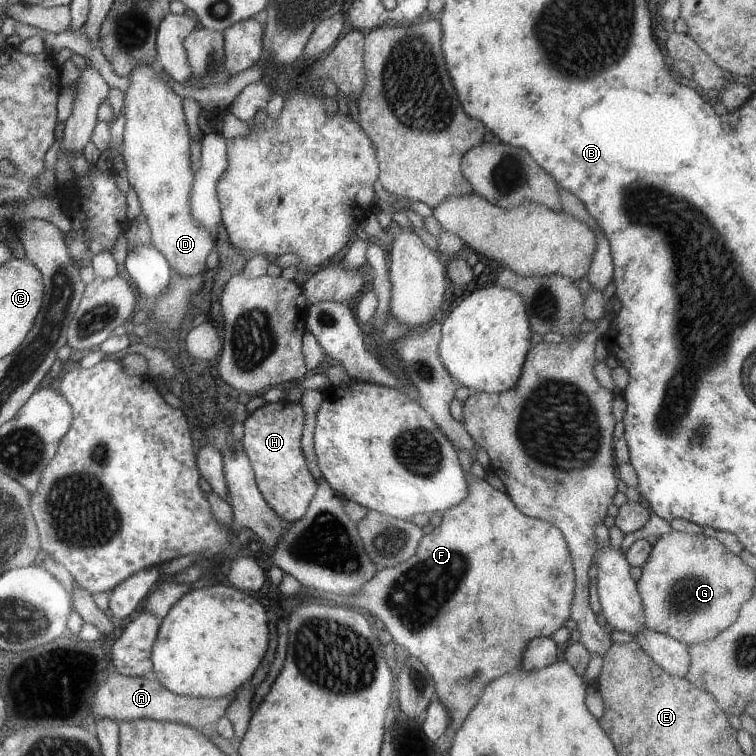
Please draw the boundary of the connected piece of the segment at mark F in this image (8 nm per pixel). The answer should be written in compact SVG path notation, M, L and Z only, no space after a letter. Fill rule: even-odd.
M469 473L466 474L467 495L462 502L456 506L446 509L442 515L442 522L434 527L430 534L425 534L419 542L416 554L407 558L405 561L392 567L381 568L378 572L367 580L362 588L353 595L337 595L327 593L326 591L306 589L306 596L316 596L334 600L338 605L344 605L352 608L364 608L368 610L375 618L380 618L385 624L385 629L391 634L394 642L404 646L410 656L418 658L428 672L435 680L436 698L447 708L451 721L447 726L446 738L454 738L457 730L464 724L474 705L480 700L481 694L488 686L489 682L507 674L514 669L520 669L523 666L523 654L529 642L536 637L550 637L558 630L565 626L565 622L570 619L571 604L574 598L575 589L575 568L572 562L571 552L567 545L566 539L559 528L553 524L543 521L536 517L529 517L522 514L514 501L507 493L493 488L486 480L480 479Z

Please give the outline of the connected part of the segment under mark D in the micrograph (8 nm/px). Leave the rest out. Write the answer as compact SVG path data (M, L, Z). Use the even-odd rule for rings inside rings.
M141 64L137 66L128 76L130 79L130 86L127 88L124 96L124 103L122 108L122 115L126 112L126 125L124 128L124 140L122 144L122 154L127 166L127 177L132 189L138 195L141 207L146 217L147 225L150 227L151 243L163 254L164 258L171 264L171 268L176 273L181 275L195 275L205 270L207 258L212 249L216 248L215 234L208 232L198 221L191 215L190 197L191 188L194 182L195 172L190 169L190 136L188 135L188 125L186 125L186 118L184 117L184 110L182 109L181 96L174 92L174 89L165 78L166 74L162 74L161 69L157 65Z

